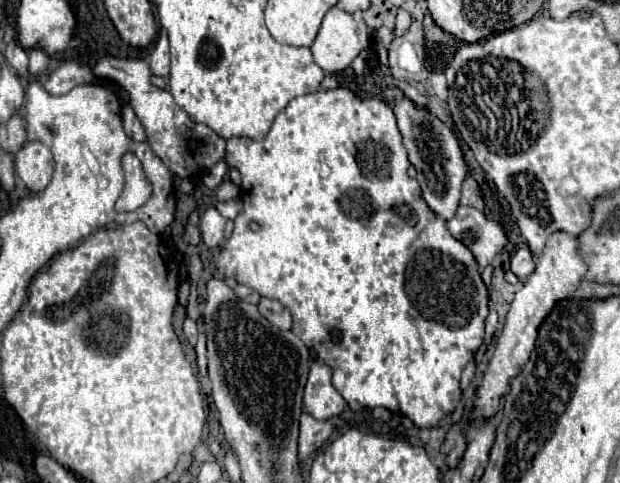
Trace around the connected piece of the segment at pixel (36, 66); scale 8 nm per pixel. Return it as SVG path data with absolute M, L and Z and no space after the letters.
M30 50L28 52L28 58L30 58L30 64L28 64L28 72L32 76L42 76L42 72L48 70L48 64L50 64L50 56L42 50Z

